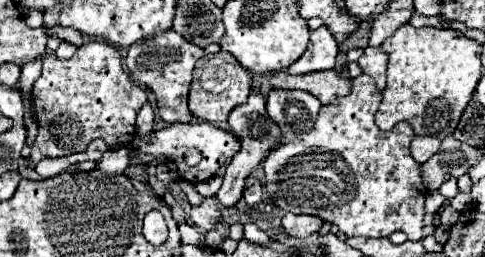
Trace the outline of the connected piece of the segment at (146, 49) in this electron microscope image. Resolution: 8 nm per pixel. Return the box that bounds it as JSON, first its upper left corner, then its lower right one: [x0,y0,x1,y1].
[126,30,204,124]

